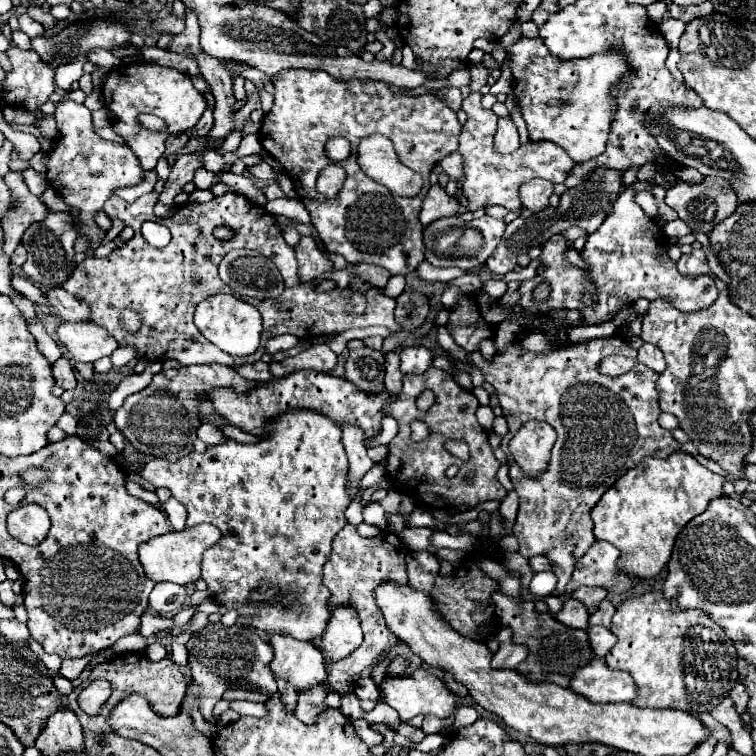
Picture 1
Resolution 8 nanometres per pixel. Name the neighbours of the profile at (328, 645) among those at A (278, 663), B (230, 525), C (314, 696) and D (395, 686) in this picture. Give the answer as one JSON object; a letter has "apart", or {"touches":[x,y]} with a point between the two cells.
{"A":{"touches":[322,656]},"B":{"touches":[326,625]},"C":"apart","D":"apart"}

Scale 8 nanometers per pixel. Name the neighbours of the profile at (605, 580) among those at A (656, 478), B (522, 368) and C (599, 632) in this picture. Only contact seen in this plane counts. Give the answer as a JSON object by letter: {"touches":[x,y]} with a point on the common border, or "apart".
{"A":{"touches":[619,558]},"B":{"touches":[575,564]},"C":"apart"}

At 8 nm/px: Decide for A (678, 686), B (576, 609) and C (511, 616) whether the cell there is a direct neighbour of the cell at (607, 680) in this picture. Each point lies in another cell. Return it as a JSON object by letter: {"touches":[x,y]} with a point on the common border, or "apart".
{"A":{"touches":[629,675]},"B":"apart","C":{"touches":[578,669]}}

